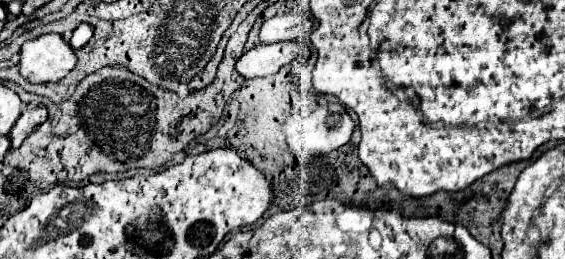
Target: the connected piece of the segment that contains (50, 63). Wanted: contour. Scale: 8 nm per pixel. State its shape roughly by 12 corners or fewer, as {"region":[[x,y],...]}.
{"region":[[61,34],[21,46],[29,82],[59,82],[77,64]]}

